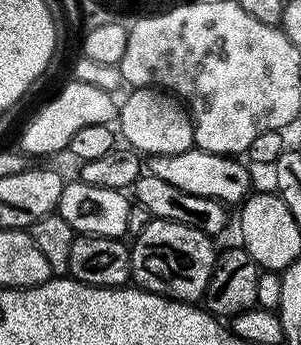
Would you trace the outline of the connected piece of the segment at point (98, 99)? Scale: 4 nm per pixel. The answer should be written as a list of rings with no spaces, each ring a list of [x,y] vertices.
[[[73,79],[68,83],[27,123],[22,129],[21,152],[34,157],[50,157],[53,153],[69,150],[72,135],[84,127],[110,125],[119,116],[120,105],[114,93],[104,91],[100,87],[92,87],[92,83],[80,83]]]

